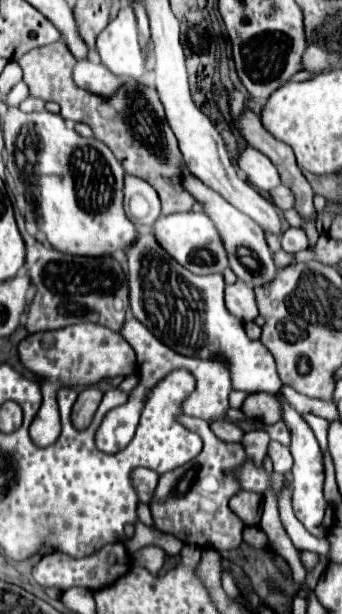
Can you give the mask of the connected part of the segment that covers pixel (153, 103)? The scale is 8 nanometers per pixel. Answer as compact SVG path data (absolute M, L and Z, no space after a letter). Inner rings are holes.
M62 40L54 44L46 44L42 48L34 48L26 52L18 64L24 70L24 82L30 88L30 96L40 98L44 102L60 104L60 116L72 122L84 122L92 128L94 138L102 140L114 156L122 162L124 170L132 176L146 180L160 196L162 214L174 212L190 212L194 198L182 190L180 174L182 174L182 154L178 150L176 138L166 122L162 102L154 88L150 86L132 86L132 96L128 96L128 86L122 86L114 98L98 98L82 88L78 88L72 80L72 68L76 60L70 56L68 48ZM136 90L136 92L134 92ZM140 114L140 124L138 124Z

